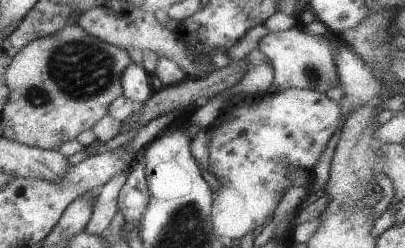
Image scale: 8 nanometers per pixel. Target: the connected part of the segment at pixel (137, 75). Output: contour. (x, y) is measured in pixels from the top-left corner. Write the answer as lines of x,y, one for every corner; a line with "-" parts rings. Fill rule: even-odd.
132,62
121,77
123,96
133,104
145,104
155,92
151,77
142,64

